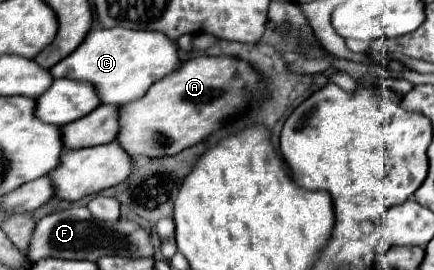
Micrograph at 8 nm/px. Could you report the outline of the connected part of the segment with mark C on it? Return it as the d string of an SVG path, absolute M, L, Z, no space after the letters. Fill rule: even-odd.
M113 27L113 29L91 29L87 39L61 63L51 67L51 75L77 79L77 81L89 81L97 85L97 93L101 95L103 103L131 103L135 99L141 99L147 89L177 71L181 65L177 43L169 39L161 31L133 31L125 27Z

